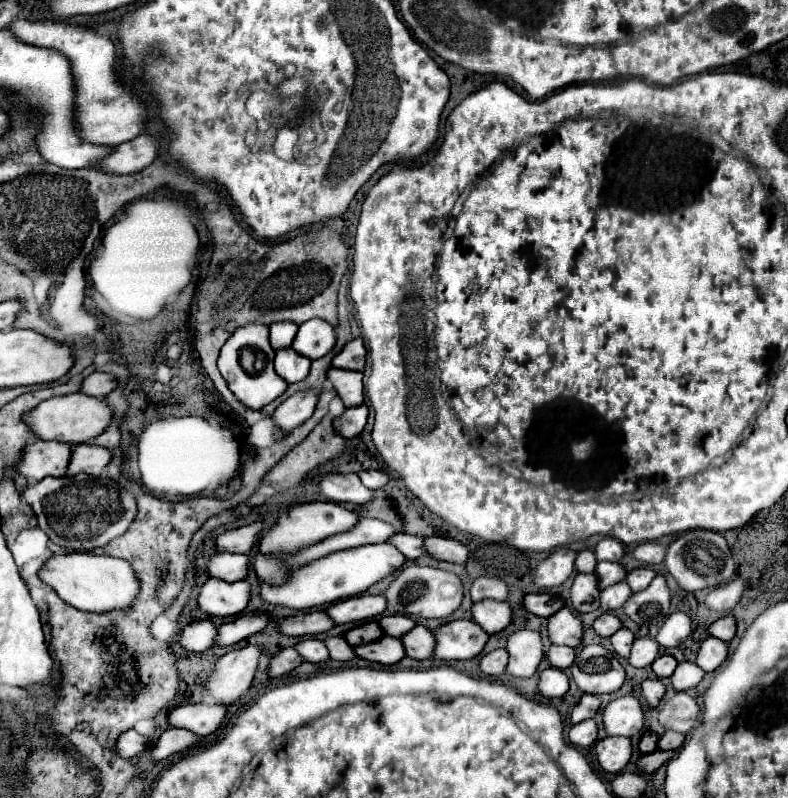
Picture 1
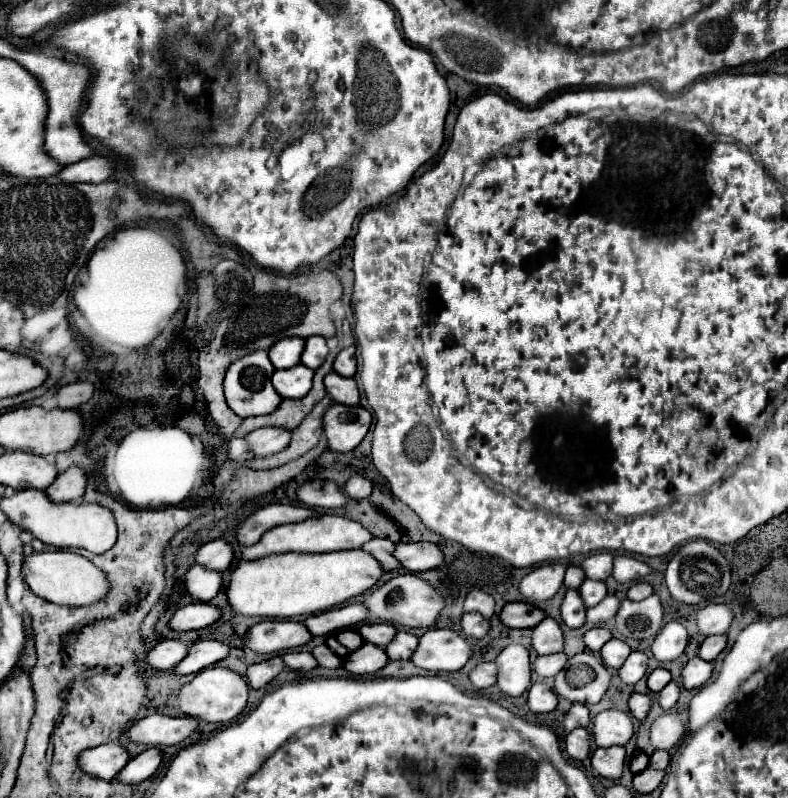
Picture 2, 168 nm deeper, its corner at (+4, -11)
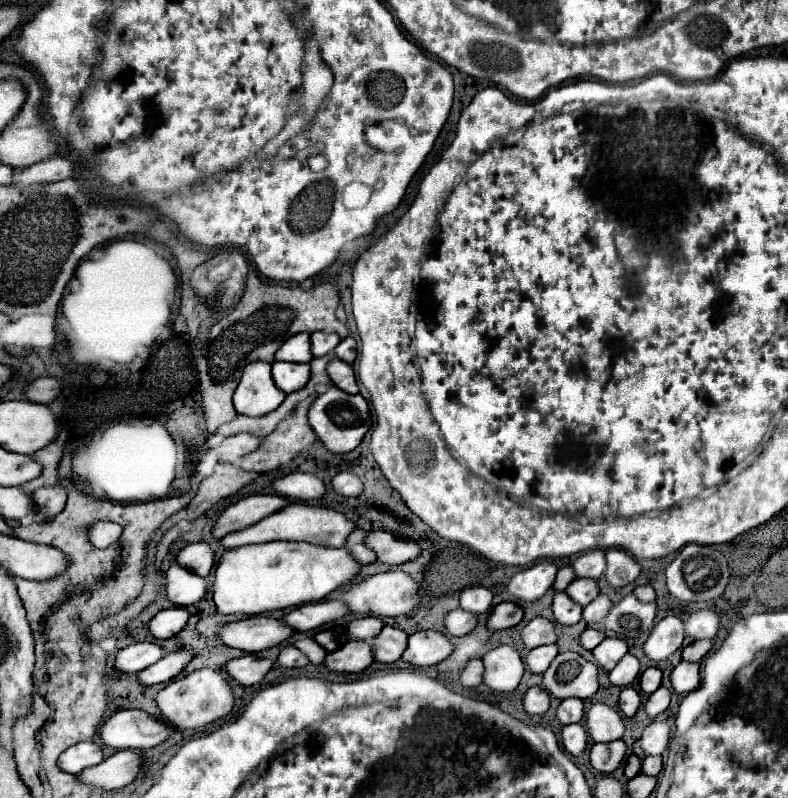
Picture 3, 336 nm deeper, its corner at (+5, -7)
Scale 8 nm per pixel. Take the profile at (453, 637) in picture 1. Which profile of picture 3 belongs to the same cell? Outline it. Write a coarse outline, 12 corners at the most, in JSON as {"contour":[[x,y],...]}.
{"contour":[[428,629],[408,637],[402,659],[428,667],[448,659],[454,643]]}

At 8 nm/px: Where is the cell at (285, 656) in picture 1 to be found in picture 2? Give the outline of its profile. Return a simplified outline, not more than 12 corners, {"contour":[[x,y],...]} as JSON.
{"contour":[[277,655],[247,667],[247,681],[253,689],[263,687],[283,671]]}

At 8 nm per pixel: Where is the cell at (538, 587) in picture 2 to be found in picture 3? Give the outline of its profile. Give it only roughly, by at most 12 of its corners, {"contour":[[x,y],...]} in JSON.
{"contour":[[536,563],[510,579],[508,593],[536,601],[554,585],[558,567]]}

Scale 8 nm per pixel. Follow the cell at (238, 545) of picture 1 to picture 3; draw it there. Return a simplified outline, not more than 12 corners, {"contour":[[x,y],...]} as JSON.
{"contour":[[206,541],[178,553],[178,563],[202,577],[214,567]]}

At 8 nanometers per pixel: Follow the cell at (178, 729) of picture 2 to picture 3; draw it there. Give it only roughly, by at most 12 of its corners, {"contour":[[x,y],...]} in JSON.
{"contour":[[138,709],[114,713],[100,737],[114,749],[150,749],[172,729]]}

